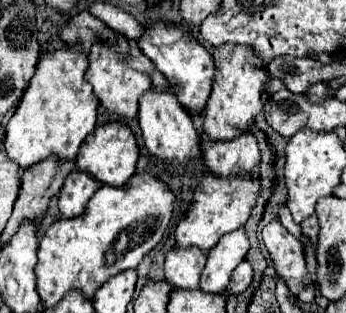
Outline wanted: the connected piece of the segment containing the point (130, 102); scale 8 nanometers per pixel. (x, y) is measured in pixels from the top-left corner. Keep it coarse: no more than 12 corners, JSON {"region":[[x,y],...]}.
{"region":[[92,45],[86,79],[102,107],[136,119],[154,85],[128,67],[128,45]]}

